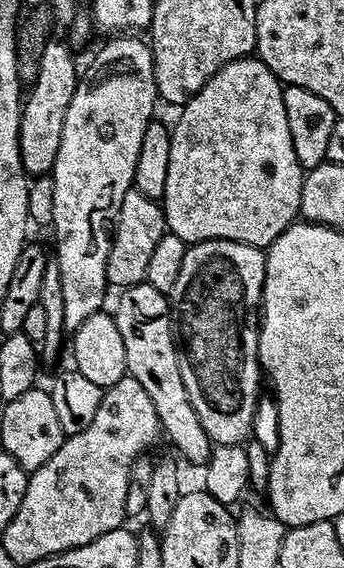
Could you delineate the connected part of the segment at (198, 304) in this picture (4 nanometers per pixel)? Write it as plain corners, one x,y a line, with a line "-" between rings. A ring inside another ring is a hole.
208,239
187,248
176,287
168,294
176,330
180,375
200,425
214,445
242,445
251,436
253,413
260,398
258,330
265,278
266,255
263,250
239,241

